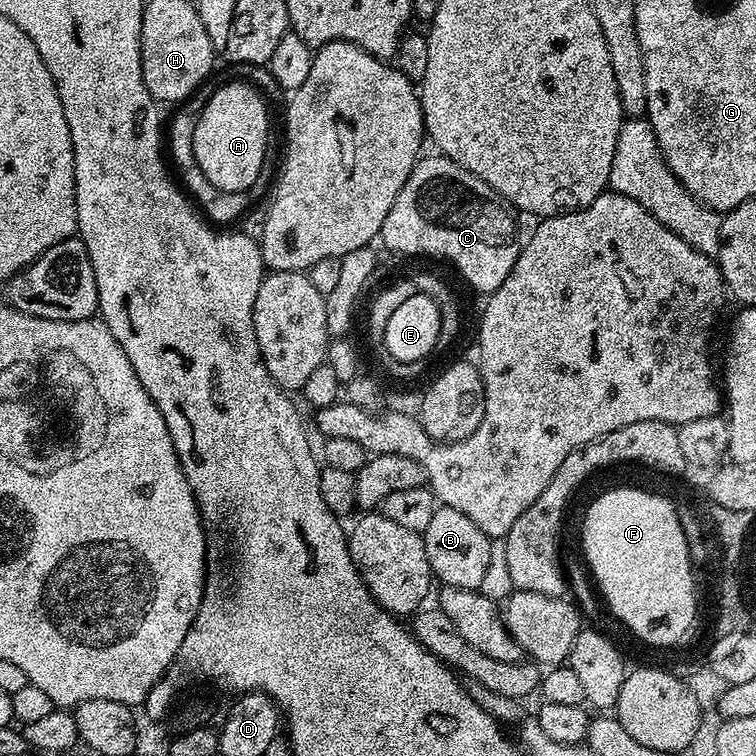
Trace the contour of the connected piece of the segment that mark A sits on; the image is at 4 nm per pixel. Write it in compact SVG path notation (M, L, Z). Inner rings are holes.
M236 80L214 89L200 117L197 120L195 117L190 135L196 165L214 186L218 186L218 190L252 190L268 156L268 108L250 85Z

